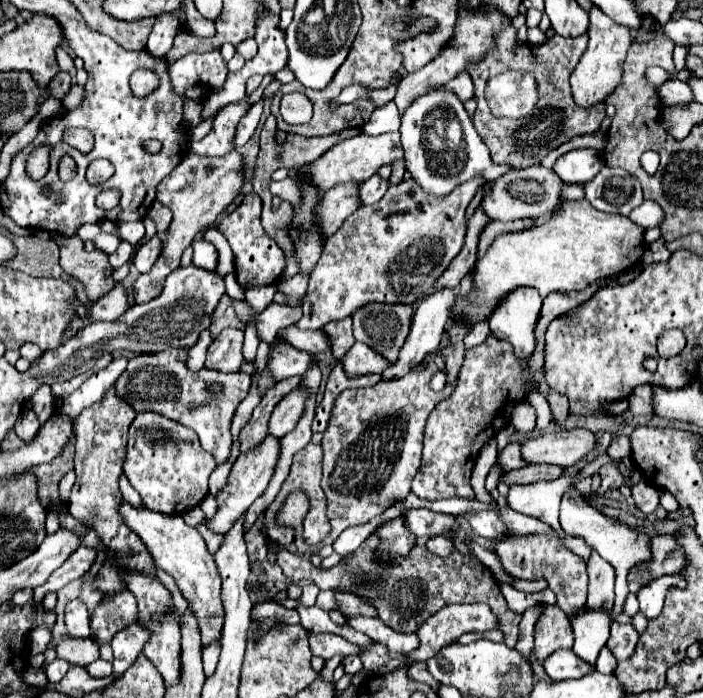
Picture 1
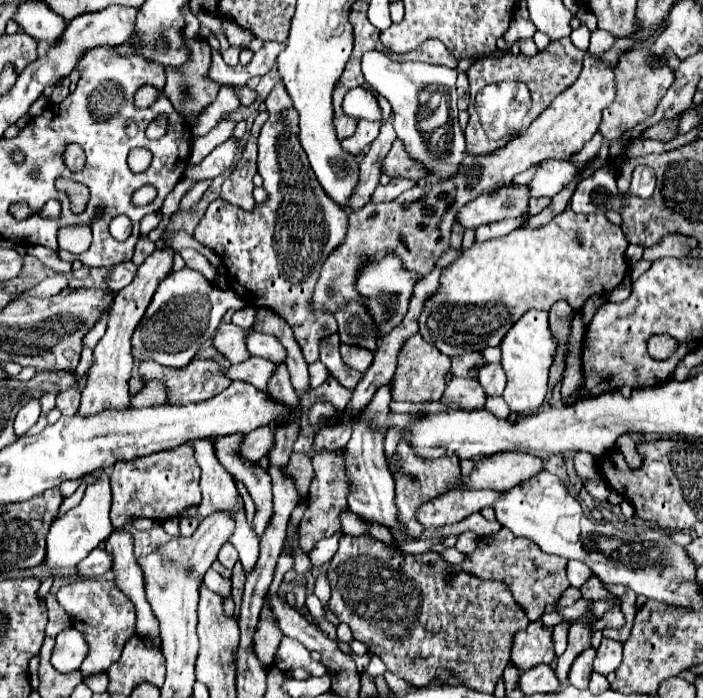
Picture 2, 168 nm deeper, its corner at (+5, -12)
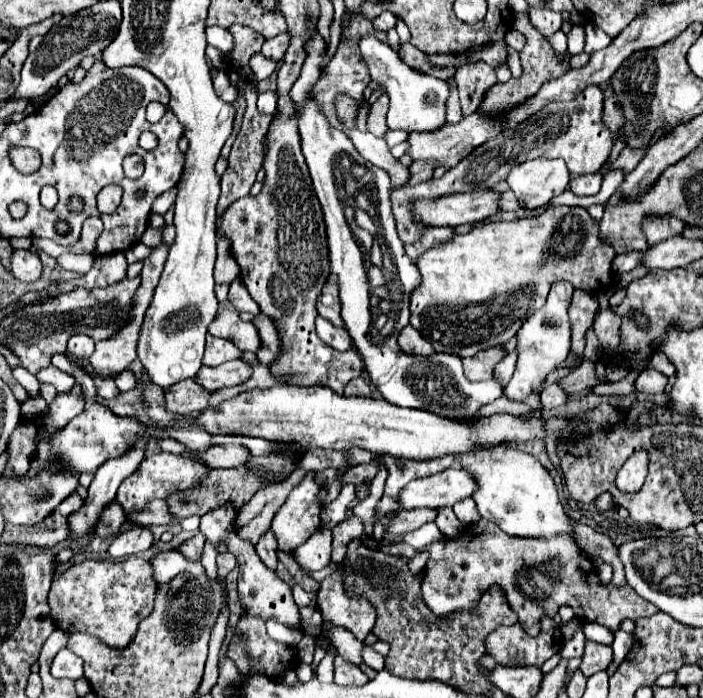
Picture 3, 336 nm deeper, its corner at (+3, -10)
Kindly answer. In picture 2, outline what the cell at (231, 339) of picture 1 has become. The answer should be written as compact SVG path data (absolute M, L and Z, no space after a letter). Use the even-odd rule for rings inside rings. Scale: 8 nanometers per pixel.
M196 358L192 360L192 364L188 364L182 370L164 368L154 362L142 362L140 374L144 382L162 380L168 388L170 404L178 404L178 406L208 400L220 394L232 382L228 380L228 376L224 376L224 370L212 358L208 360Z

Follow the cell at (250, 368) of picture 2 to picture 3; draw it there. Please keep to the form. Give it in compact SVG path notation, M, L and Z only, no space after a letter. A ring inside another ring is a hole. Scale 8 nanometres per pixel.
M230 360L222 366L202 366L202 370L198 370L196 374L196 382L202 384L204 390L220 390L224 386L236 386L240 382L244 382L246 378L250 378L252 374L252 366L242 362L242 360Z

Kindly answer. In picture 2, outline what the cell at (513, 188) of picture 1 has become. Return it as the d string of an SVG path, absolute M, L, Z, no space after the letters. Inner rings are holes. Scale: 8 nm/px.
M506 184L506 186L498 188L496 192L478 196L476 200L468 202L460 210L458 222L464 228L476 230L478 226L500 222L506 218L528 216L528 204L530 204L528 186Z

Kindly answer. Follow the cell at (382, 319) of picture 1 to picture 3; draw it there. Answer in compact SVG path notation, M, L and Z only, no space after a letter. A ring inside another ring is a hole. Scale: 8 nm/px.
M326 282L322 288L322 294L318 296L318 314L326 320L330 320L334 326L344 326L340 318L340 306L338 306L338 284Z

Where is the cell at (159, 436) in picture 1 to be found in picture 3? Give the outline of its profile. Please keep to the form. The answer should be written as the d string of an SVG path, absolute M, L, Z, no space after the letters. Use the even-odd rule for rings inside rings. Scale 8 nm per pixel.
M156 450L150 456L146 456L146 460L142 462L142 466L120 484L116 498L120 500L124 512L130 514L130 512L136 512L140 508L144 508L144 504L150 502L150 500L154 500L154 498L162 498L164 500L164 498L168 498L174 492L188 490L188 488L196 486L198 480L202 476L206 476L206 472L208 472L208 468L202 466L202 464L198 464L198 462L190 462L190 460L182 458L182 456L166 454L166 452Z

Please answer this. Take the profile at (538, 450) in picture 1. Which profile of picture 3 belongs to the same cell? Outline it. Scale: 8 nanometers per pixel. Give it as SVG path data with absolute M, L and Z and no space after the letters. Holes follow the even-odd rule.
M448 468L428 478L418 478L404 486L398 494L398 506L402 510L412 508L440 508L454 506L456 502L472 496L476 482L462 468Z

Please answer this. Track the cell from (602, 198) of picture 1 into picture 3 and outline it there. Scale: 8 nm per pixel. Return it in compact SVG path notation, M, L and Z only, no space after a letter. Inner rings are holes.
M598 172L586 174L586 176L574 176L570 180L570 190L576 196L592 196L592 194L598 194L600 184L602 184L602 174L598 174Z

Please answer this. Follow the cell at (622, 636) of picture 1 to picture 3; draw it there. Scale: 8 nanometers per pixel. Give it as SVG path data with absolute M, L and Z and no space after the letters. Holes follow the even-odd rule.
M586 642L584 644L584 654L578 670L588 678L598 670L604 670L612 660L612 648L596 642Z

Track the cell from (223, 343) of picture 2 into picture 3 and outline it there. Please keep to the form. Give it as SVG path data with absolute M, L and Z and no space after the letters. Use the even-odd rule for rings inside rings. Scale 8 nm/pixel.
M210 334L206 336L206 352L202 358L202 362L206 366L218 366L228 360L236 360L240 356L242 356L242 352L230 340L222 340L222 338L216 338Z

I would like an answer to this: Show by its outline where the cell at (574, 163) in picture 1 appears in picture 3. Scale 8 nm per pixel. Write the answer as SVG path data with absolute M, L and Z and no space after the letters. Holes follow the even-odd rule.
M534 158L516 164L506 176L508 188L516 194L518 204L530 212L546 208L554 196L560 196L570 182L566 162Z

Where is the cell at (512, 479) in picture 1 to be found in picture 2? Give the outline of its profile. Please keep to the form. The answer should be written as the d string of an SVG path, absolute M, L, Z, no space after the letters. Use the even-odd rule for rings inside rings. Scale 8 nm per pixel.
M450 490L434 500L430 500L428 504L424 504L418 514L416 520L426 528L442 528L446 524L454 524L464 520L466 516L480 512L486 506L492 506L492 500L496 500L496 496L504 496L504 492L460 492L460 490Z

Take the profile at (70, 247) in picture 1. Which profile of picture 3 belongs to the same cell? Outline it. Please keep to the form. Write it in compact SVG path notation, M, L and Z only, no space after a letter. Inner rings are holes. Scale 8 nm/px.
M62 254L58 258L58 264L66 270L86 274L94 264L94 256L88 256L88 254Z

